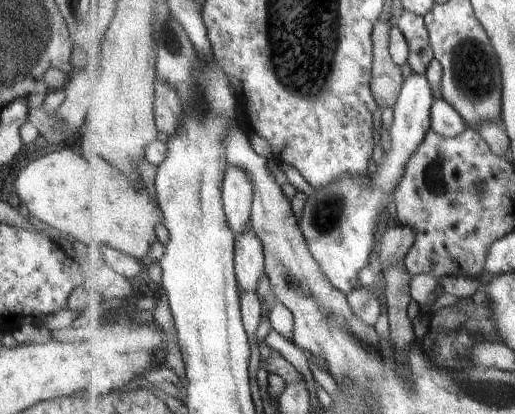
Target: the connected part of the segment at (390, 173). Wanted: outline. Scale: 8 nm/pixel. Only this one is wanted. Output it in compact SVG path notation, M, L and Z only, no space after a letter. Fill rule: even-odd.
M413 72L406 79L398 103L394 106L390 153L383 156L373 182L369 180L369 175L345 177L335 184L316 189L315 194L307 199L300 225L323 270L331 282L344 292L352 293L359 282L359 270L370 266L378 224L389 202L397 199L408 164L432 130L432 108L436 99L429 77Z

